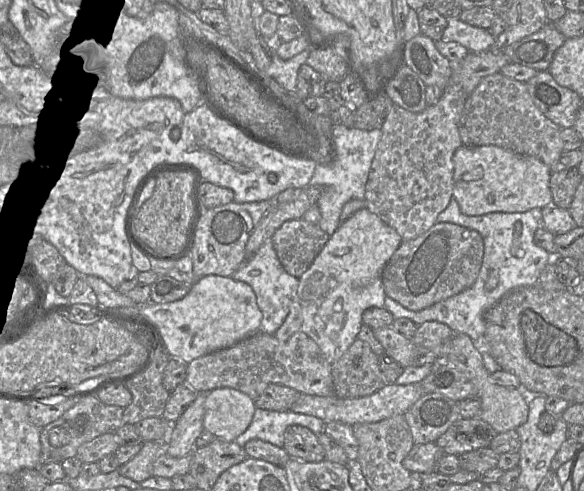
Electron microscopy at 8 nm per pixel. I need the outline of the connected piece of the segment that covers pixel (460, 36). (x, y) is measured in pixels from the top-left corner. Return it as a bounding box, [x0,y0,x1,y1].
[441,18,496,52]

